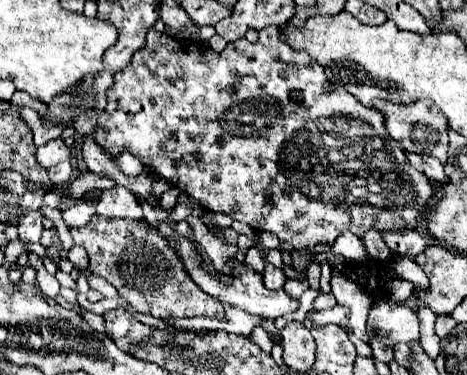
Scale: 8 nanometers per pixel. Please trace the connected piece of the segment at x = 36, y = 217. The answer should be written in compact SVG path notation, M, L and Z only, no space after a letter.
M27 211L19 219L17 229L19 229L19 239L37 243L41 239L41 233L43 233L43 215L41 215L41 211Z

